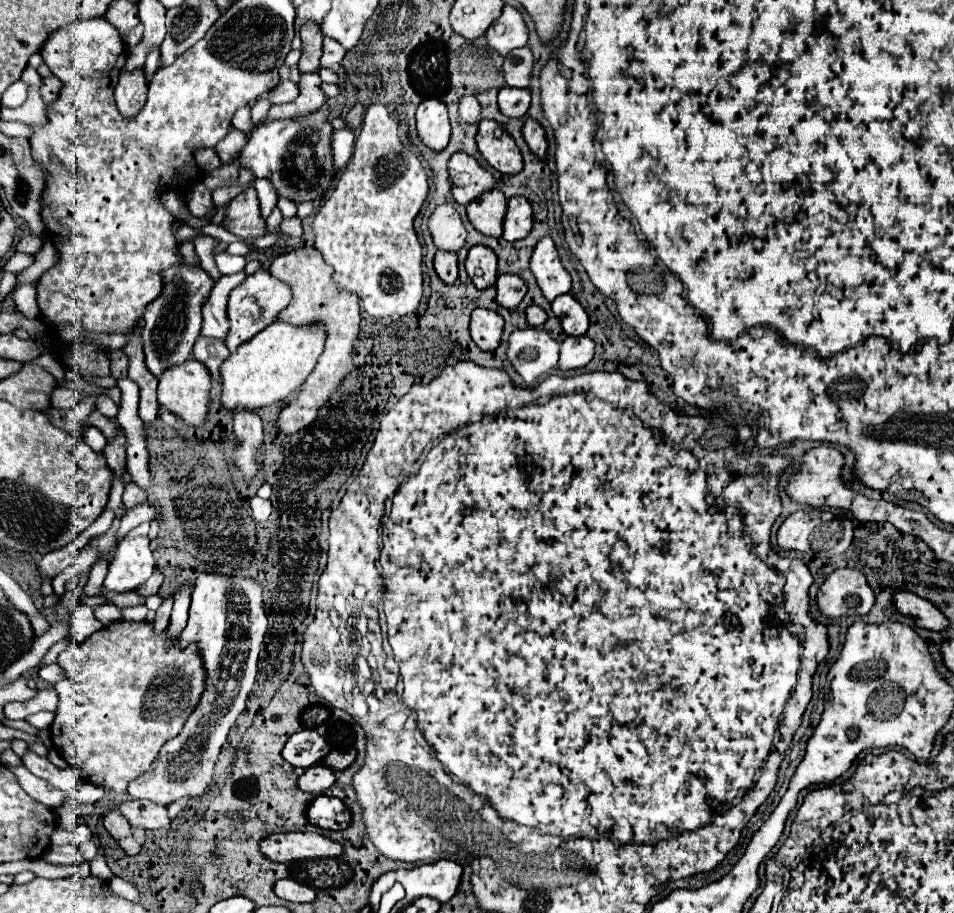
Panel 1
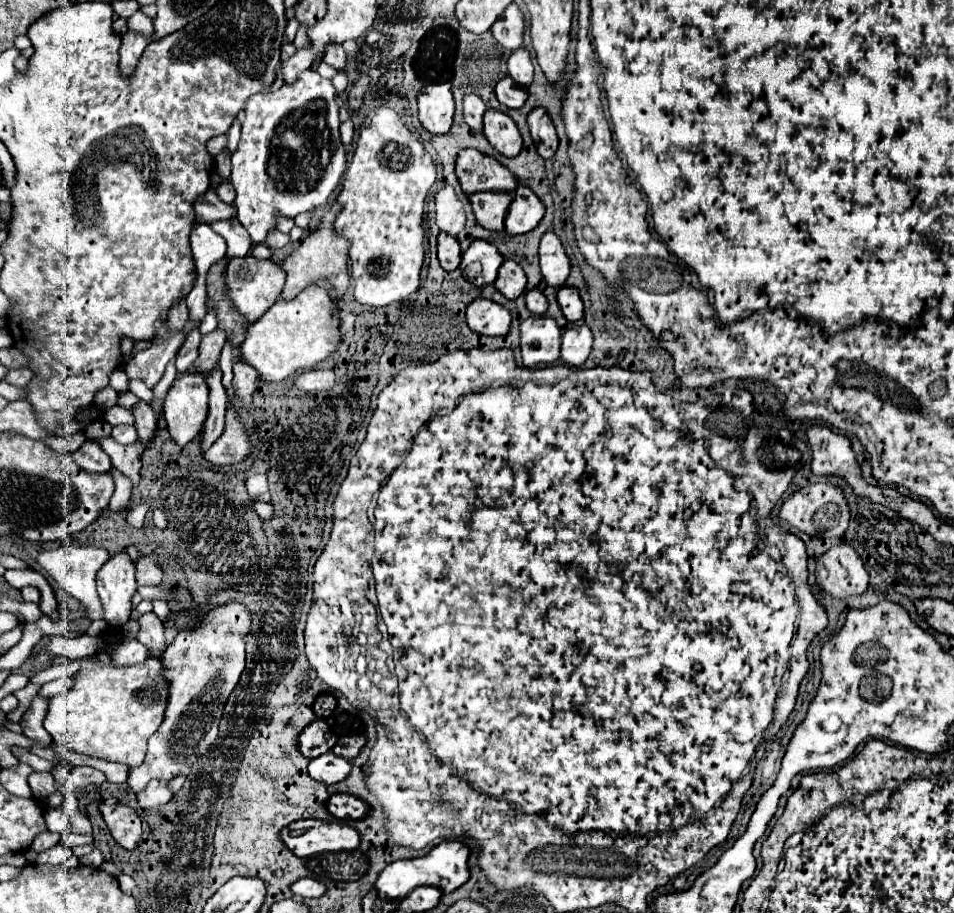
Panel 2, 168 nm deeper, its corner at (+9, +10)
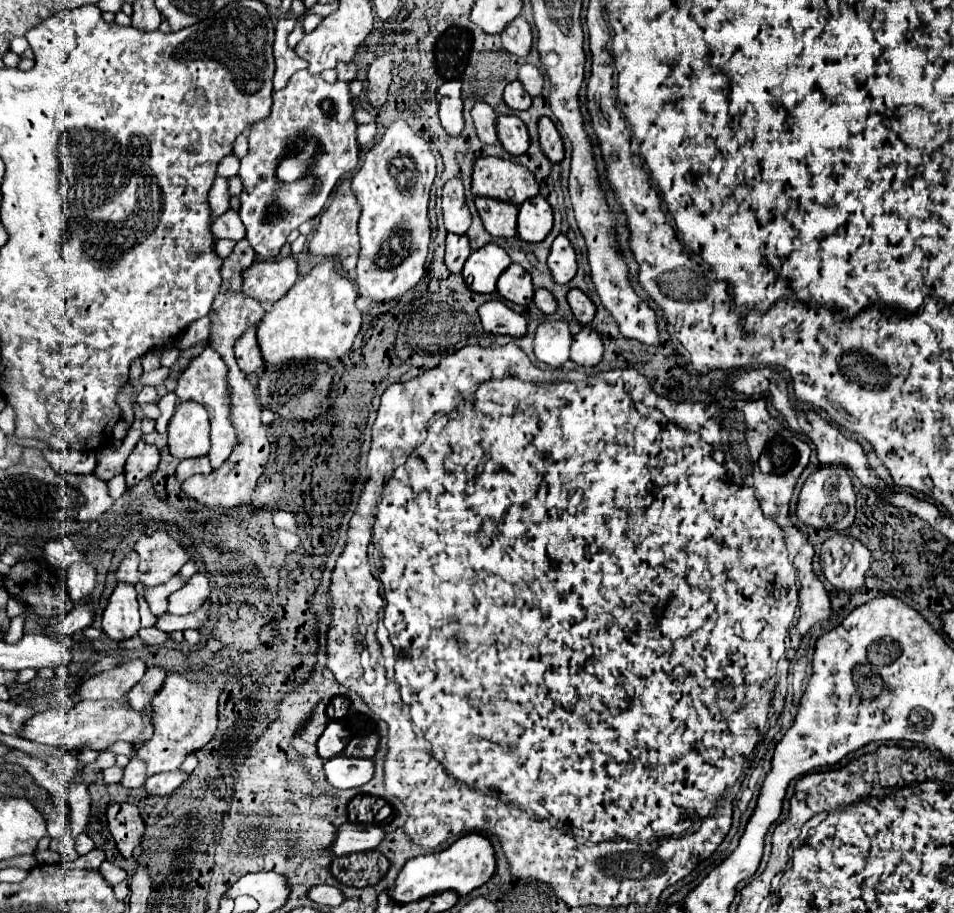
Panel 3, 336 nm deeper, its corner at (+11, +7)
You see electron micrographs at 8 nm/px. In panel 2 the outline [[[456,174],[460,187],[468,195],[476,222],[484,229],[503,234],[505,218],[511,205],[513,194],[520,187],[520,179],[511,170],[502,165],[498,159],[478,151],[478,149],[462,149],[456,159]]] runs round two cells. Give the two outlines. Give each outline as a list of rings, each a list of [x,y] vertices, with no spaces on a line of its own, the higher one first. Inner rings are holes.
[[[478,149],[461,150],[456,159],[456,174],[468,196],[488,191],[514,194],[520,187],[520,179],[507,166]]]
[[[478,192],[468,196],[476,222],[484,229],[503,234],[505,218],[513,199],[507,192]]]

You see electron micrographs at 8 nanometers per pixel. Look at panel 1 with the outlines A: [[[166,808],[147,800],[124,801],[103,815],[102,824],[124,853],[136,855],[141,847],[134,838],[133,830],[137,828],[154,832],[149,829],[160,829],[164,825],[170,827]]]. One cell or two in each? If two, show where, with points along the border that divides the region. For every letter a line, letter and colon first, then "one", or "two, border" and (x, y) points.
A: two, border (117, 807), (125, 818), (133, 829)

